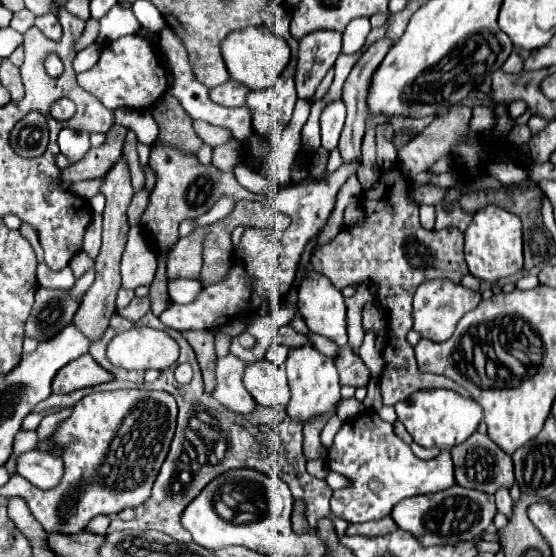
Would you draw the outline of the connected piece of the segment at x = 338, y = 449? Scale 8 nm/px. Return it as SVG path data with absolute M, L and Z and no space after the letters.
M364 412L354 422L346 422L334 436L334 444L328 452L328 466L352 480L352 486L336 490L330 506L332 514L346 522L368 522L388 516L404 498L416 494L432 494L454 486L454 466L448 450L432 460L420 460L412 454L410 446L404 444L392 430L392 424L384 422L376 412Z

